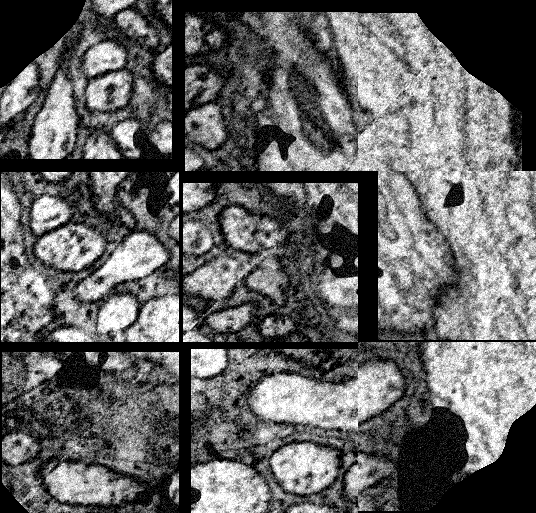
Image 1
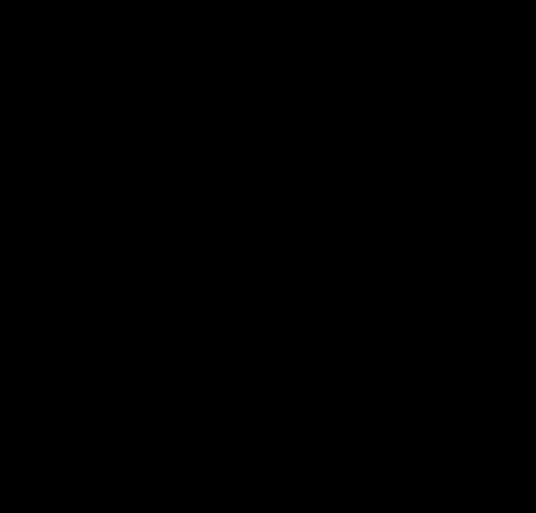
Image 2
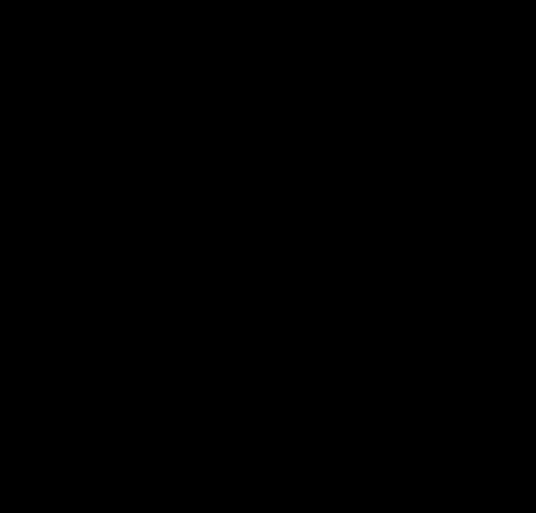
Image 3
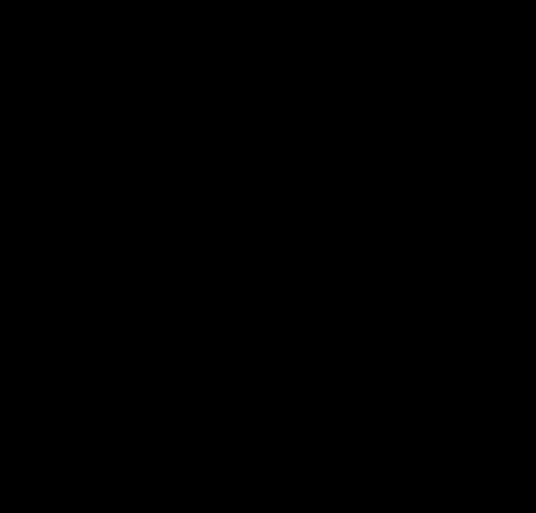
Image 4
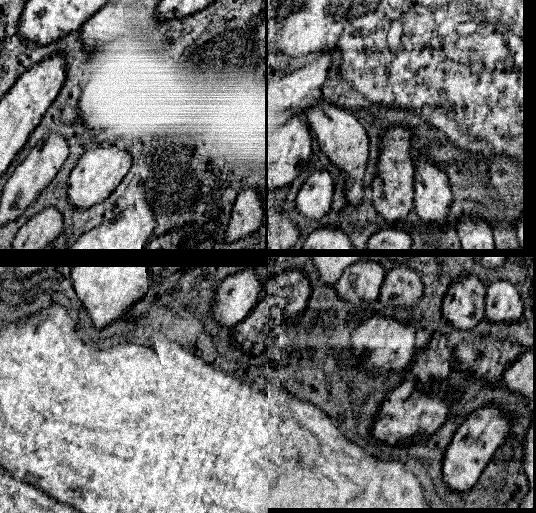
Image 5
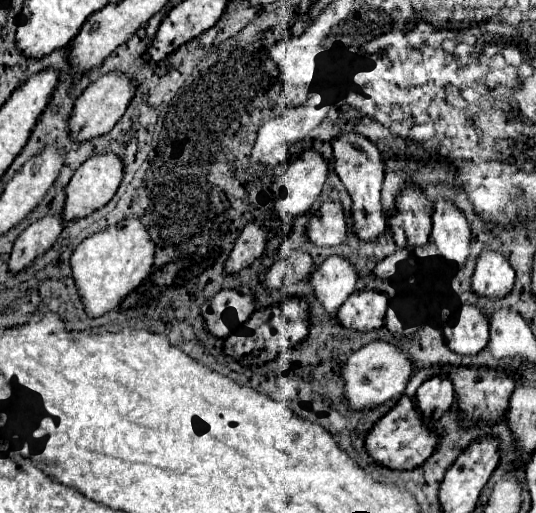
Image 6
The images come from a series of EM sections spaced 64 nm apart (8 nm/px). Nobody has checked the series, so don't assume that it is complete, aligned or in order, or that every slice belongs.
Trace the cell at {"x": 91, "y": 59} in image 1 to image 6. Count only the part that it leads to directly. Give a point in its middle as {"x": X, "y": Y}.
{"x": 511, "y": 336}

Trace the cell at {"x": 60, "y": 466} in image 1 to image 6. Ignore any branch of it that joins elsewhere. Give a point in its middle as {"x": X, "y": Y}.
{"x": 195, "y": 15}

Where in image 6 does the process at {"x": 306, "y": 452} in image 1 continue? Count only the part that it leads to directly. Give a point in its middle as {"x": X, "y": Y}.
{"x": 96, "y": 180}

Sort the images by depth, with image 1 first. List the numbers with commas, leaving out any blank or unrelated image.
1, 5, 6

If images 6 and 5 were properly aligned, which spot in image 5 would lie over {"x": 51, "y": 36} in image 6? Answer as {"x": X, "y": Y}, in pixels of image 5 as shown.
{"x": 49, "y": 39}

